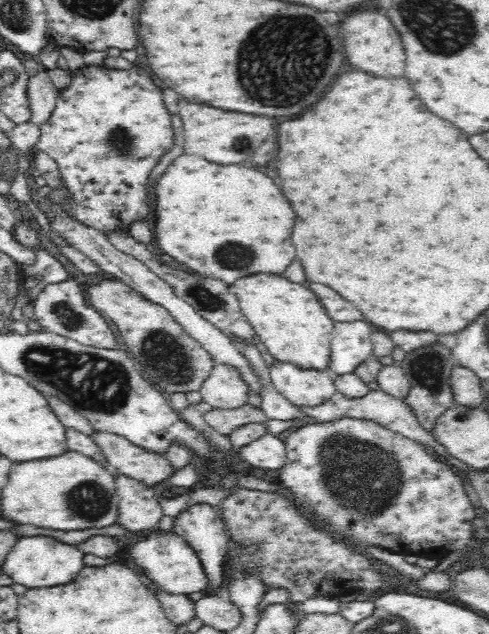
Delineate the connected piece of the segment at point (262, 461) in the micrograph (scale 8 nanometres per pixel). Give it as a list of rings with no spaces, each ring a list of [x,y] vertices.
[[[268,433],[240,446],[237,455],[254,468],[275,470],[286,461],[285,443]]]

